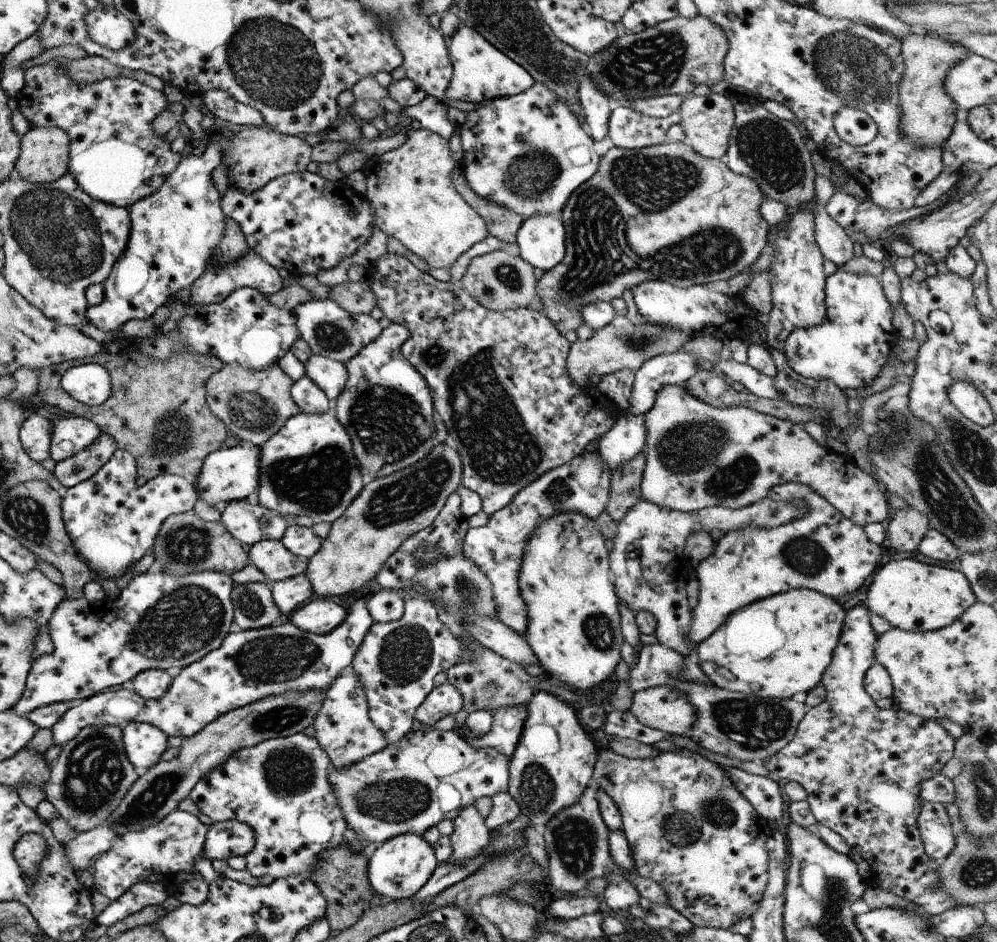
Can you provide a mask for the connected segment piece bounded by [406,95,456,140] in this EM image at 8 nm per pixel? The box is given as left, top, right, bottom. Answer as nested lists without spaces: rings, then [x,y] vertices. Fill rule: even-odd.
[[[427,95],[422,102],[406,109],[406,114],[418,120],[422,129],[440,134],[444,140],[450,140],[456,126],[448,121],[448,106],[434,96]]]

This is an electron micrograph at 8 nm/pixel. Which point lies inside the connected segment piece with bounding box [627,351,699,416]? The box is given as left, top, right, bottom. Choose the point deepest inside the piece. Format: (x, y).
(676, 367)

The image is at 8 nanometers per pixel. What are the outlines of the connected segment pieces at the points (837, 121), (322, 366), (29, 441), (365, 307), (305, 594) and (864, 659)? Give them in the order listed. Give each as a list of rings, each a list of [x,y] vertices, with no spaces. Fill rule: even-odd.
[[[849,106],[834,114],[833,126],[838,137],[852,146],[866,145],[877,135],[876,122],[866,112]]]
[[[312,354],[305,362],[305,375],[322,389],[329,400],[338,398],[348,380],[348,371],[343,362]]]
[[[32,413],[22,423],[19,437],[26,454],[36,462],[50,457],[50,440],[52,440],[52,422],[36,413]]]
[[[369,279],[334,285],[330,287],[328,298],[353,315],[370,314],[377,306],[376,295],[370,288]]]
[[[305,573],[269,585],[272,588],[274,604],[278,606],[280,614],[293,613],[314,594],[312,584]]]
[[[865,604],[856,605],[852,609],[847,610],[840,640],[834,649],[832,660],[828,668],[826,668],[822,675],[821,683],[827,692],[824,702],[818,704],[818,706],[814,706],[814,708],[808,708],[804,718],[798,723],[794,738],[792,738],[788,744],[785,744],[782,750],[778,750],[774,756],[766,758],[761,764],[764,764],[769,772],[776,774],[780,780],[782,780],[782,778],[795,780],[804,787],[804,790],[807,792],[808,804],[817,822],[828,826],[828,828],[831,828],[834,832],[838,832],[850,847],[848,855],[856,863],[858,874],[866,888],[882,888],[893,892],[897,896],[917,904],[920,910],[927,915],[942,914],[942,912],[958,908],[961,905],[958,904],[948,892],[944,892],[944,890],[938,886],[938,866],[941,864],[936,860],[932,860],[932,858],[926,854],[918,830],[917,818],[920,814],[921,806],[924,803],[920,798],[920,784],[926,782],[926,780],[932,778],[935,774],[940,773],[940,770],[944,768],[946,762],[954,757],[955,740],[948,734],[948,730],[938,721],[926,720],[926,718],[922,718],[922,716],[916,716],[916,714],[912,714],[912,712],[906,712],[906,710],[900,710],[900,708],[897,707],[893,707],[892,709],[880,709],[876,705],[875,700],[864,690],[864,675],[875,663],[874,644],[876,644],[876,640],[879,637],[870,624],[870,616],[871,612]]]

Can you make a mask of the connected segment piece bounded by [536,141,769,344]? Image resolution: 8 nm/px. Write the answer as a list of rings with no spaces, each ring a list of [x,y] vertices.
[[[669,141],[664,144],[641,149],[611,148],[604,156],[601,156],[598,172],[576,188],[560,212],[560,218],[566,230],[566,251],[560,264],[542,274],[541,278],[537,280],[536,292],[543,304],[541,311],[554,324],[554,328],[570,344],[574,344],[576,339],[578,340],[578,336],[576,338],[576,329],[584,325],[582,314],[580,314],[582,306],[588,306],[592,302],[609,303],[614,298],[620,298],[625,290],[631,290],[643,281],[666,280],[666,282],[674,286],[688,288],[694,285],[708,284],[708,282],[716,280],[729,280],[732,276],[738,274],[738,272],[742,272],[742,270],[748,268],[748,266],[751,267],[758,260],[758,256],[762,254],[762,250],[764,250],[766,244],[768,244],[769,224],[762,218],[762,214],[760,214],[760,206],[762,206],[764,199],[764,192],[760,190],[760,186],[752,178],[732,172],[726,166],[724,159],[706,158],[683,142]]]

